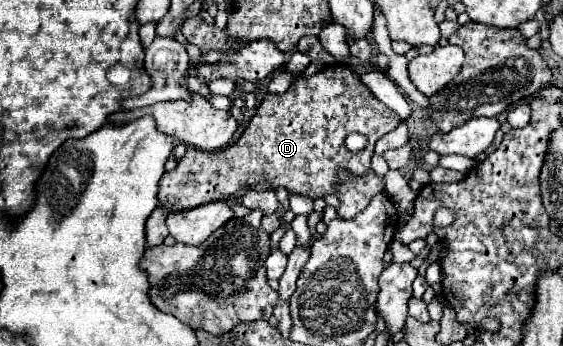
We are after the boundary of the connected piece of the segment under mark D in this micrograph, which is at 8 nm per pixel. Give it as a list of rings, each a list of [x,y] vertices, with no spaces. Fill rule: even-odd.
[[[331,64],[323,68],[321,72],[309,76],[309,78],[297,78],[293,86],[285,94],[267,94],[257,108],[257,112],[251,116],[249,126],[245,132],[239,136],[239,140],[227,148],[215,150],[215,152],[201,152],[197,148],[187,148],[185,156],[177,162],[177,168],[171,172],[165,172],[161,178],[161,188],[159,188],[159,202],[167,206],[169,210],[187,210],[195,208],[205,202],[213,200],[229,200],[229,198],[239,198],[247,188],[277,188],[283,186],[289,192],[299,192],[309,198],[321,198],[325,194],[335,194],[339,198],[339,210],[337,214],[343,220],[355,218],[359,212],[367,208],[371,202],[371,196],[375,192],[381,192],[385,188],[383,178],[377,178],[371,172],[371,156],[373,156],[373,146],[375,142],[397,128],[401,118],[387,108],[383,102],[379,102],[369,88],[359,80],[359,76],[345,64]],[[361,130],[367,136],[367,148],[361,152],[349,152],[345,148],[345,136],[351,132]],[[337,168],[349,168],[357,178],[337,184],[335,182],[335,172]]]

